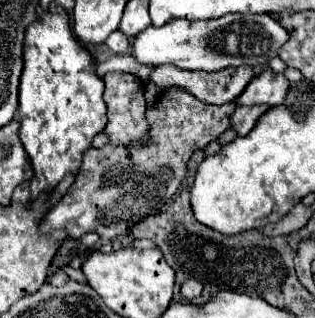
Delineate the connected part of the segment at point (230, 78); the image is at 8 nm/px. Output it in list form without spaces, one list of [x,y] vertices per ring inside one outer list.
[[[155,67],[153,73],[149,75],[147,83],[155,83],[157,93],[163,93],[169,87],[181,87],[187,93],[195,95],[199,101],[205,101],[205,103],[211,103],[211,105],[225,105],[225,103],[235,101],[253,77],[255,77],[255,71],[251,67],[227,67],[227,69],[215,71],[215,73],[183,71],[183,69],[177,69],[177,67]]]

